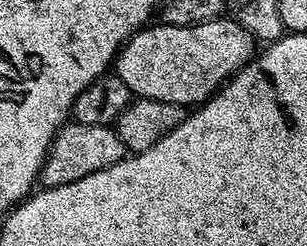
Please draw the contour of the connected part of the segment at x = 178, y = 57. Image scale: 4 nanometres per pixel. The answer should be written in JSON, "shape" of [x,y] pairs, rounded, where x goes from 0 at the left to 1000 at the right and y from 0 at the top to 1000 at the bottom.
{"shape":[[[759,69],[664,85],[651,102],[622,110],[577,110],[544,93],[502,106],[479,102],[446,126],[384,211],[378,244],[378,297],[391,329],[417,346],[427,390],[456,402],[547,411],[609,443],[655,427],[834,220],[827,142],[808,134],[808,118],[795,118],[795,102],[782,102]]]}

